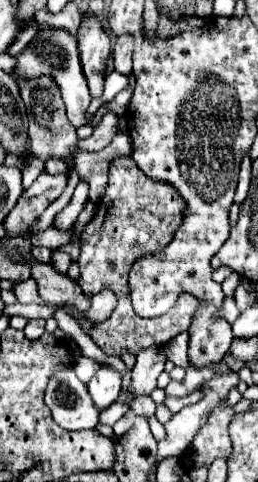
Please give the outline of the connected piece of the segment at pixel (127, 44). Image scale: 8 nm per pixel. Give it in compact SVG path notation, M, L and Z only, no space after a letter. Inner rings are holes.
M119 36L113 48L115 70L123 76L131 76L131 54L133 54L133 36Z

